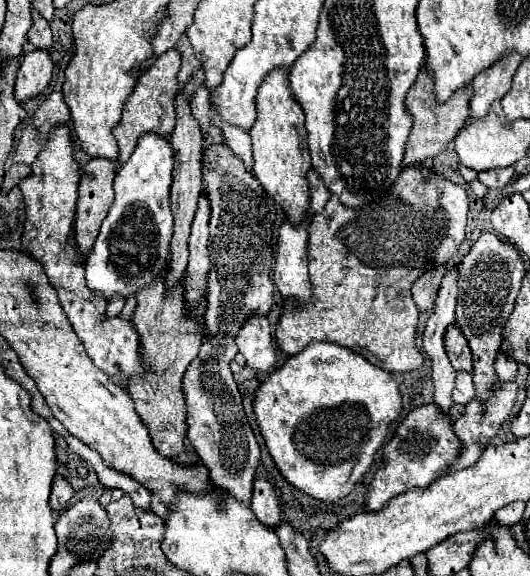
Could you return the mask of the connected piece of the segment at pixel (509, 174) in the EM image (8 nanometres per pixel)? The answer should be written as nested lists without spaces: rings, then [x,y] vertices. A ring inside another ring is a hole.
[[[504,167],[504,169],[488,169],[488,171],[480,171],[478,173],[480,183],[484,183],[488,189],[502,189],[506,185],[512,183],[514,179],[514,169],[512,167]]]

